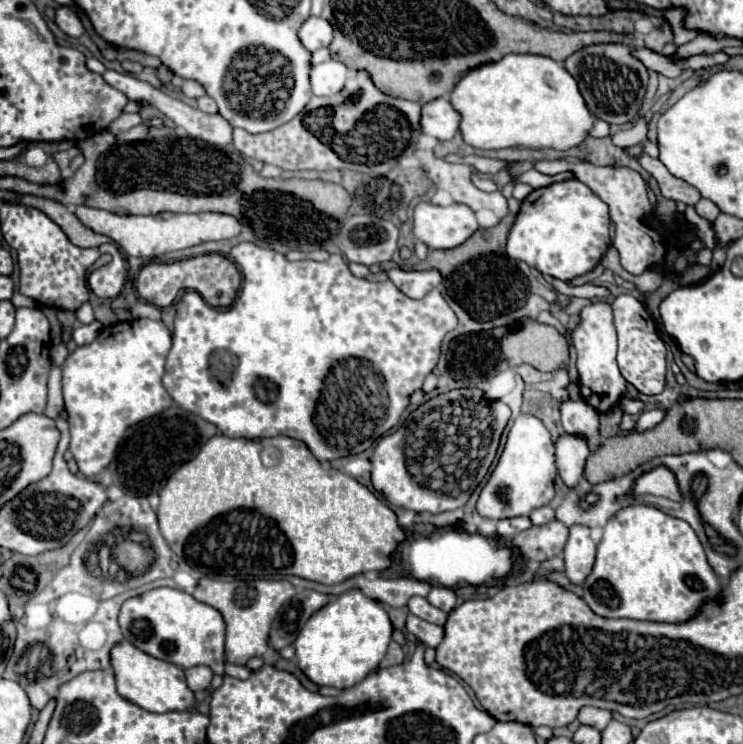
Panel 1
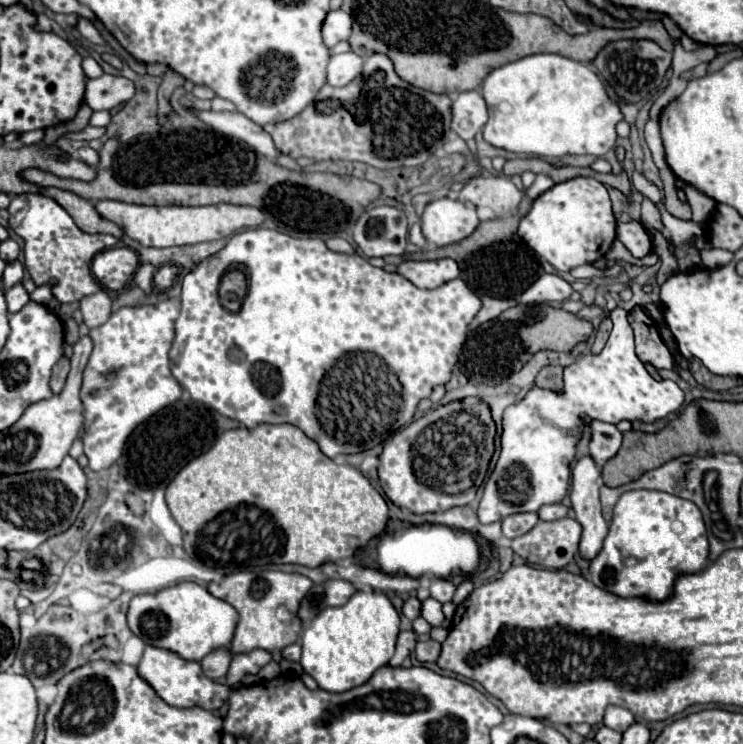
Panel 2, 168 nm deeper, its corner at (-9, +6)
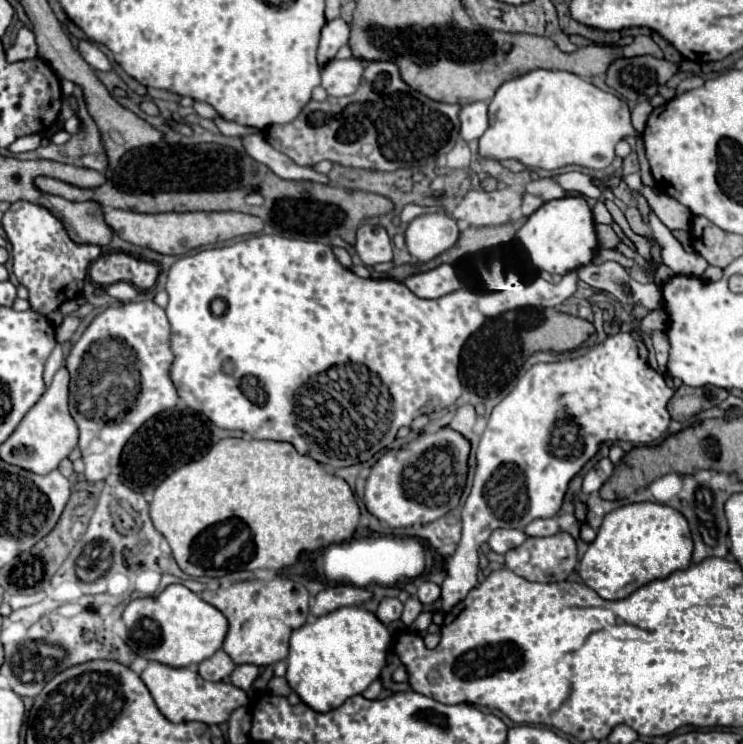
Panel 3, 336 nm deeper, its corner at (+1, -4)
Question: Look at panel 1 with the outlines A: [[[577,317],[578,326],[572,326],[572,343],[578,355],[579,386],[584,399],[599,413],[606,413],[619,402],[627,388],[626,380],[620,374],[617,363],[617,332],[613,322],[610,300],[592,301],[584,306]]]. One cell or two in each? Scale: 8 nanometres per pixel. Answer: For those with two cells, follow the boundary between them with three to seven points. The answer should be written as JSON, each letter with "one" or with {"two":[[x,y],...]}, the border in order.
{"A":"one"}

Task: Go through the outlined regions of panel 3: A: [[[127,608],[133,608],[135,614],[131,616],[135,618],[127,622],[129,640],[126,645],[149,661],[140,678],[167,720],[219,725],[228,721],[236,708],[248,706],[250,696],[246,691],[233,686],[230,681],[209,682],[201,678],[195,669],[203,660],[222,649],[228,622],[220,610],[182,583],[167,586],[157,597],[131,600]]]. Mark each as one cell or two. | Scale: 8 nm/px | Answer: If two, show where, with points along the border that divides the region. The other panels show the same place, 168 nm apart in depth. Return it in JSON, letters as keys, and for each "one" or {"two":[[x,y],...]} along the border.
{"A":{"two":[[149,661],[160,661],[170,667],[189,666],[194,668]]}}

